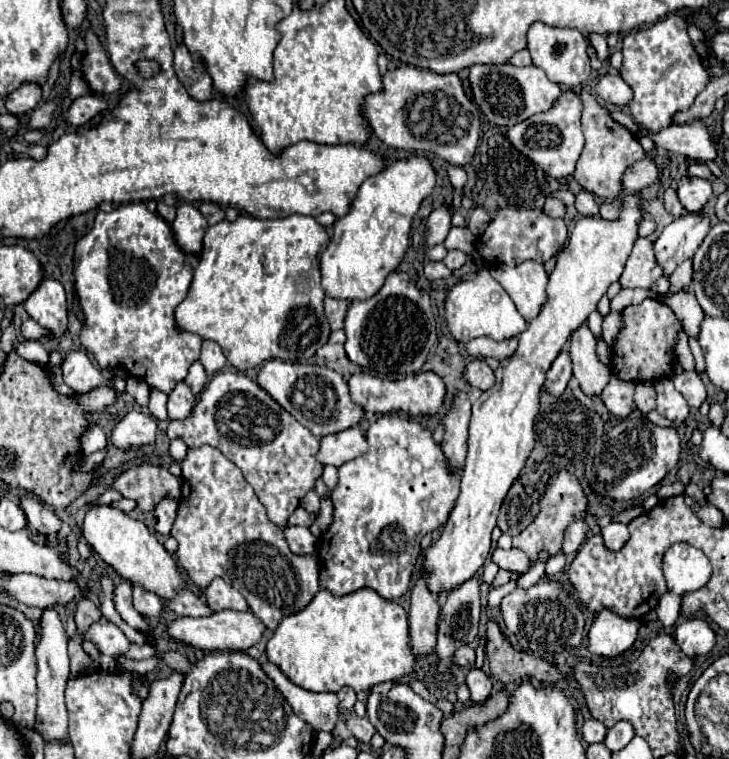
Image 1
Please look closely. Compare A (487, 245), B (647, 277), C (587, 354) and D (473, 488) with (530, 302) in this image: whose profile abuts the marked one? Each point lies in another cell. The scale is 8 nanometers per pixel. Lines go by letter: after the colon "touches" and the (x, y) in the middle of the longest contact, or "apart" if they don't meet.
A: touches (517, 264)
B: apart
C: apart
D: touches (545, 300)

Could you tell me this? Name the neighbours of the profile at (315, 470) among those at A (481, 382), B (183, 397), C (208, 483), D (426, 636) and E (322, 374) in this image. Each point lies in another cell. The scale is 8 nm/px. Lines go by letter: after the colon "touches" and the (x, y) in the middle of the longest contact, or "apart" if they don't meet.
A: apart
B: touches (189, 416)
C: touches (244, 480)
D: apart
E: touches (286, 410)

